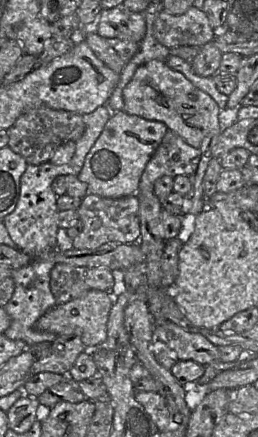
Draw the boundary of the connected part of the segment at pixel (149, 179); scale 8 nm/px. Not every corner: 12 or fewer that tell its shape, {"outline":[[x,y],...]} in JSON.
{"outline":[[168,129],[141,175],[138,192],[162,176],[192,175],[199,148]]}

